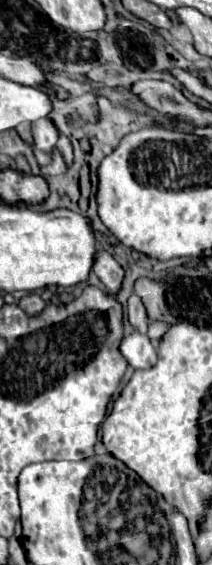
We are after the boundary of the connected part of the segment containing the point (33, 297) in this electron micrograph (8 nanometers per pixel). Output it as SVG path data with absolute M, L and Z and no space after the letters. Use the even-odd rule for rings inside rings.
M30 294L30 296L24 296L20 302L18 302L18 306L28 314L28 316L36 316L36 314L40 314L42 310L44 310L44 300L38 296L38 294Z

